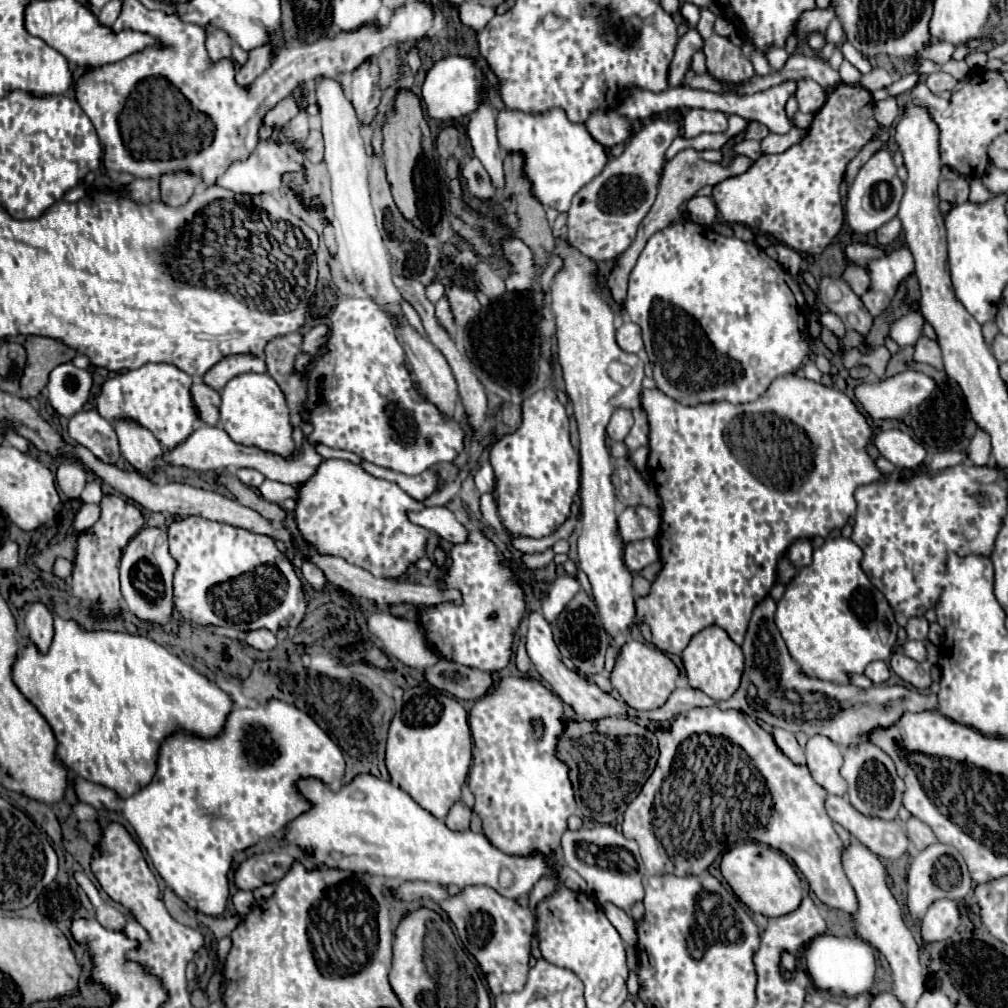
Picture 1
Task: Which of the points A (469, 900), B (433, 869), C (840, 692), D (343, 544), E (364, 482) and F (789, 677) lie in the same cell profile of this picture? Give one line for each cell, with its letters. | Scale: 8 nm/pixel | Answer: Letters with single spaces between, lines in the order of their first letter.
A
B
C F
D E

